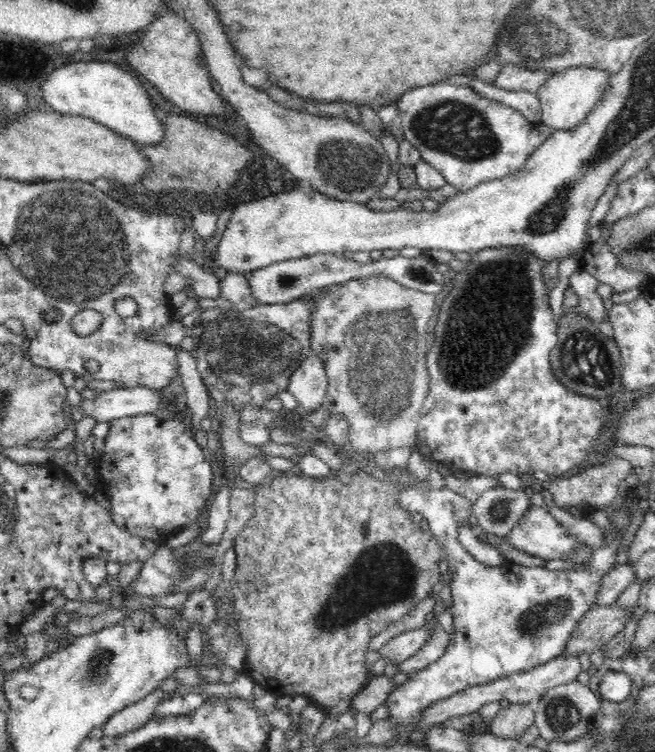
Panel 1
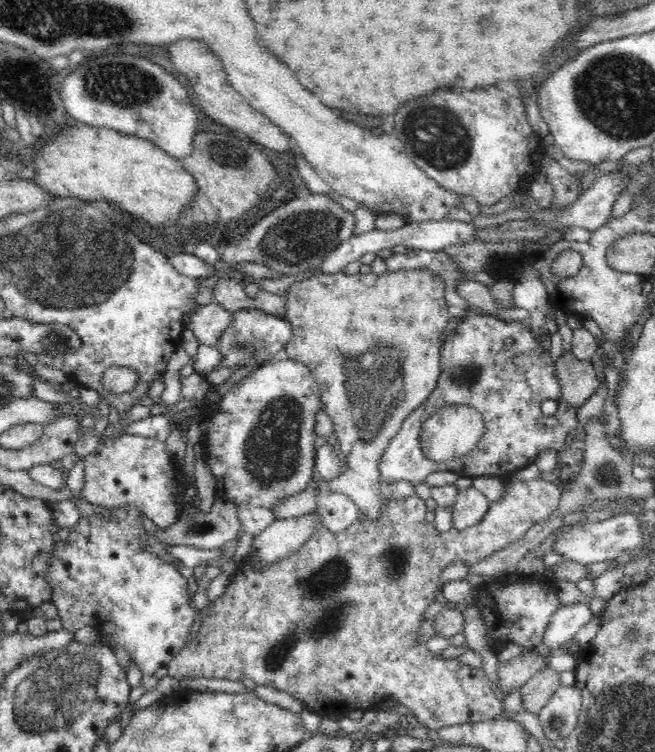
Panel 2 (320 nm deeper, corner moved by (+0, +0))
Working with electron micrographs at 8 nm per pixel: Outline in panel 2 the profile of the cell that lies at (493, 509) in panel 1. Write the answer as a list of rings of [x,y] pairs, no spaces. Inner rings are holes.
[[[470,486],[462,489],[458,494],[453,507],[452,523],[454,530],[467,530],[478,525],[486,518],[486,512],[490,510],[490,502],[482,492]]]

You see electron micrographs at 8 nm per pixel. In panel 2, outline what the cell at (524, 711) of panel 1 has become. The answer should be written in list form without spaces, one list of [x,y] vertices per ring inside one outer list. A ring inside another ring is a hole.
[[[546,665],[524,684],[519,689],[524,701],[524,710],[538,714],[552,693],[562,685],[560,674],[561,672]]]

